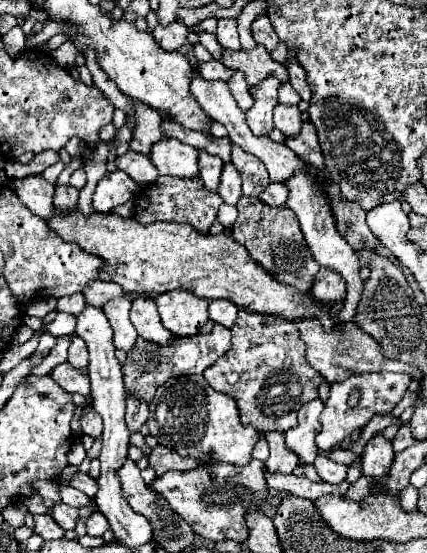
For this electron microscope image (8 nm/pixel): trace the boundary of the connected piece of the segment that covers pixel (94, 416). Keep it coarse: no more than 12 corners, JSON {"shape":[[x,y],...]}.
{"shape":[[91,406],[81,412],[81,428],[97,438],[101,434],[101,418]]}

